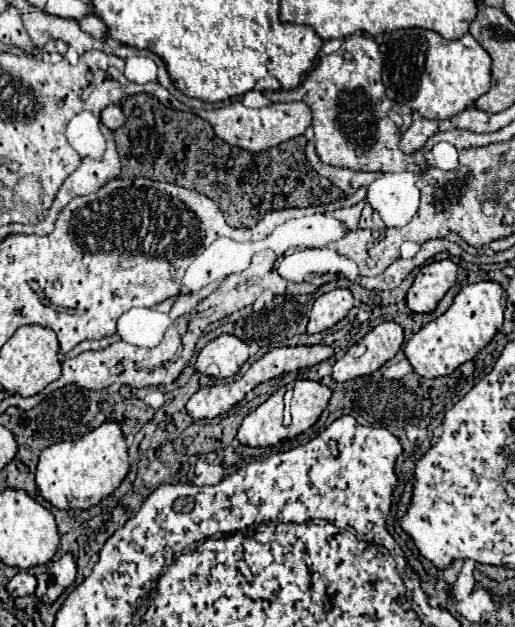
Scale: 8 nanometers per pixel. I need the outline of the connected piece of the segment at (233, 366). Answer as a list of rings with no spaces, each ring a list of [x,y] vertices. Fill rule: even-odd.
[[[221,335],[207,343],[203,351],[197,355],[197,371],[199,373],[211,373],[209,369],[217,367],[219,379],[233,377],[243,363],[249,359],[249,347],[235,335]]]

